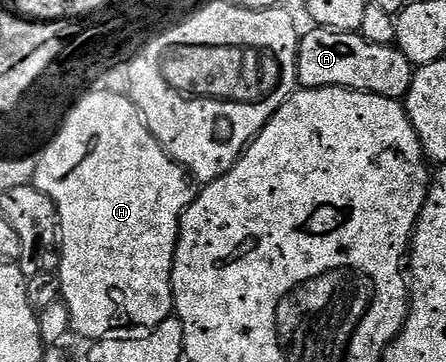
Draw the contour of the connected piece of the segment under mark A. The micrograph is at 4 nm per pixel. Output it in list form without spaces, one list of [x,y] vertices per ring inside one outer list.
[[[310,28],[298,43],[298,81],[307,90],[325,86],[345,86],[347,90],[364,90],[385,98],[405,99],[414,80],[415,67],[398,51],[397,45],[372,44],[361,33]]]

